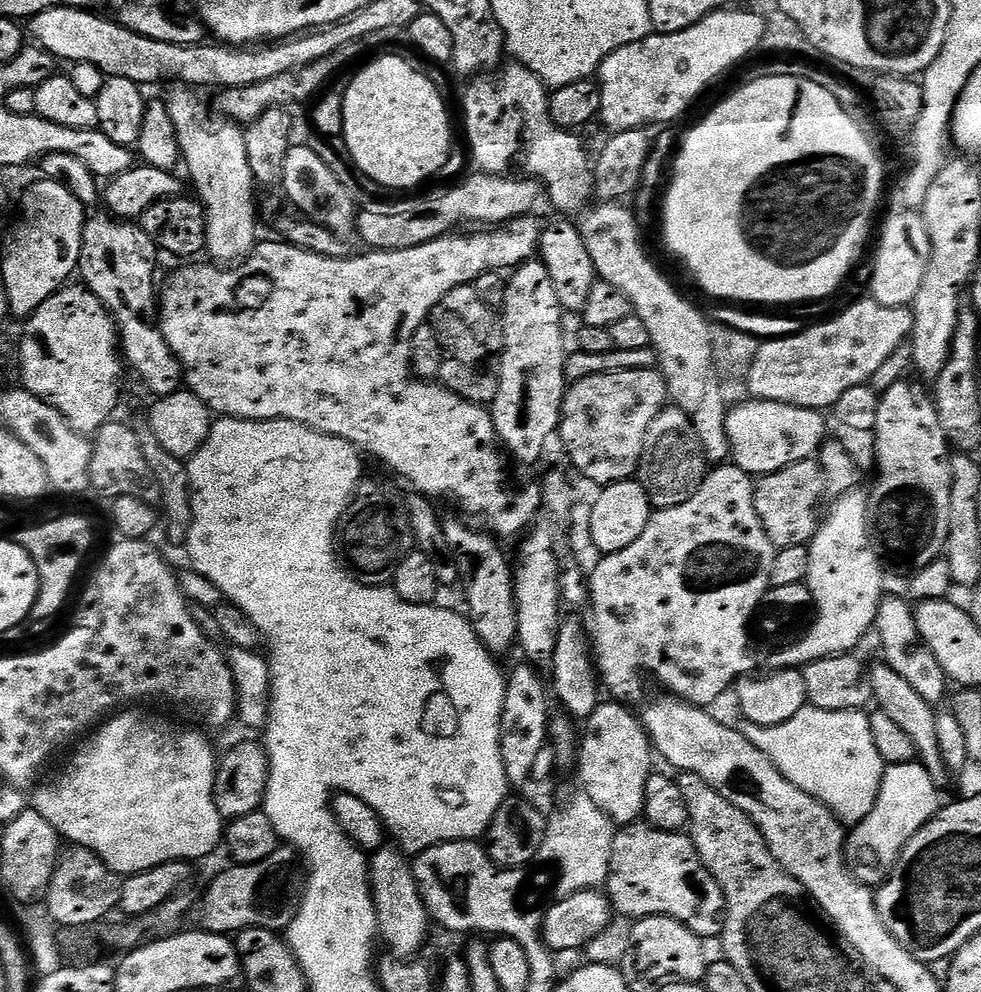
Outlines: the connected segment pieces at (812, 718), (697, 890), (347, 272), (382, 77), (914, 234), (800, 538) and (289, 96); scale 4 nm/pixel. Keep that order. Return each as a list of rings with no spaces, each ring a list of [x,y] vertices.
[[[806,706],[802,710],[798,710],[798,714],[794,714],[794,718],[790,718],[790,722],[782,722],[778,726],[770,726],[763,728],[757,724],[747,722],[739,725],[739,730],[750,742],[754,742],[754,746],[758,746],[758,750],[762,750],[762,754],[766,754],[770,758],[770,762],[774,762],[774,766],[778,766],[778,770],[786,777],[794,786],[798,786],[799,790],[804,790],[806,794],[812,795],[818,802],[825,804],[837,820],[844,826],[855,826],[862,822],[862,818],[866,818],[866,814],[870,814],[870,810],[874,806],[874,802],[880,793],[880,783],[884,777],[884,769],[886,767],[882,754],[878,754],[878,746],[874,746],[874,734],[870,734],[870,722],[868,716],[863,711],[859,712],[827,712],[821,708]]]
[[[644,822],[624,826],[614,838],[606,895],[621,917],[635,922],[647,916],[665,916],[685,924],[701,938],[719,937],[724,930],[724,895],[718,882],[706,870],[692,845],[691,835],[684,832],[662,832]]]
[[[529,214],[527,216],[520,217],[519,220],[511,221],[503,228],[497,230],[482,230],[476,233],[474,236],[460,236],[461,234],[449,234],[447,236],[439,236],[437,240],[431,240],[425,244],[419,244],[413,248],[407,248],[406,250],[398,250],[397,252],[381,252],[379,250],[368,250],[365,251],[365,256],[356,256],[356,254],[349,255],[347,260],[335,260],[334,258],[322,258],[322,254],[314,254],[313,252],[307,252],[306,250],[298,250],[294,246],[285,244],[283,242],[275,242],[276,244],[264,244],[264,242],[257,243],[256,247],[253,248],[251,256],[247,260],[235,265],[235,266],[217,266],[215,263],[207,262],[208,264],[196,264],[200,262],[192,262],[189,268],[180,268],[168,281],[164,284],[158,292],[158,323],[160,326],[160,332],[164,335],[164,340],[168,344],[168,348],[172,351],[172,355],[176,357],[181,369],[186,373],[186,388],[187,391],[192,392],[198,398],[202,398],[202,402],[213,414],[220,418],[231,418],[233,420],[293,420],[299,424],[304,424],[307,428],[311,428],[314,432],[321,432],[327,436],[337,436],[343,440],[348,440],[351,444],[356,445],[357,449],[369,452],[372,456],[377,456],[384,464],[389,464],[398,475],[404,480],[409,480],[412,483],[411,487],[415,491],[419,492],[421,496],[429,498],[437,498],[436,496],[445,496],[452,504],[457,504],[462,511],[465,512],[465,517],[471,518],[477,525],[483,526],[489,533],[495,534],[497,537],[505,538],[504,536],[516,536],[519,537],[521,533],[525,531],[537,519],[536,511],[541,511],[542,508],[542,492],[539,487],[536,488],[520,488],[515,492],[514,489],[508,485],[508,472],[504,469],[504,460],[506,461],[505,453],[502,451],[502,445],[498,434],[496,433],[496,427],[492,421],[492,413],[485,405],[472,404],[468,400],[464,400],[458,394],[454,394],[450,389],[444,387],[439,382],[429,382],[427,380],[415,379],[412,375],[412,343],[414,342],[414,334],[418,330],[418,326],[429,323],[432,311],[440,304],[442,298],[446,298],[446,294],[450,294],[450,290],[455,288],[466,288],[474,283],[479,276],[482,274],[490,274],[491,272],[503,272],[507,273],[509,270],[515,270],[522,264],[527,264],[529,260],[533,259],[539,253],[540,250],[540,236],[544,233],[545,225],[540,224],[539,215]]]
[[[384,56],[368,64],[356,77],[348,80],[344,95],[344,135],[342,143],[352,155],[351,163],[384,188],[416,188],[428,180],[448,160],[452,148],[452,128],[448,125],[448,108],[428,76],[423,76],[400,56]]]
[[[919,211],[896,212],[884,224],[880,232],[880,245],[876,248],[876,265],[872,268],[871,299],[882,306],[902,308],[911,305],[914,294],[918,294],[918,286],[922,286],[922,278],[926,278],[926,266],[930,266],[930,230],[926,230],[926,222]]]
[[[819,459],[794,462],[782,470],[772,472],[768,476],[761,476],[755,481],[756,493],[754,494],[754,510],[758,510],[758,518],[762,522],[762,530],[766,530],[766,538],[776,549],[789,548],[790,546],[807,546],[816,537],[818,519],[816,511],[820,508],[820,499],[825,499],[824,472],[820,469]]]
[[[347,44],[334,50],[334,54],[322,58],[310,66],[299,68],[297,72],[278,74],[278,78],[270,78],[270,82],[258,82],[258,86],[246,86],[245,88],[225,88],[219,93],[220,112],[224,115],[221,117],[227,118],[237,125],[247,126],[253,124],[258,118],[262,118],[262,114],[266,114],[266,110],[271,108],[287,109],[292,106],[288,104],[300,104],[303,100],[308,99],[311,101],[337,75],[335,72],[347,60],[355,58],[356,50],[358,50],[356,44]]]

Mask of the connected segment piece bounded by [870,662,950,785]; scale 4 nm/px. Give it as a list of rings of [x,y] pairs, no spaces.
[[[876,662],[871,665],[870,675],[872,678],[872,699],[875,707],[879,711],[889,716],[896,725],[914,742],[916,760],[934,778],[934,782],[939,785],[945,783],[944,779],[950,776],[948,768],[944,765],[942,750],[938,750],[938,722],[936,721],[937,709],[922,698],[903,678],[898,678],[894,670],[883,662]]]

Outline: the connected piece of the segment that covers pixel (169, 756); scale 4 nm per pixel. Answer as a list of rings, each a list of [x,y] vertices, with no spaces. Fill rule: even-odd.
[[[109,719],[99,725],[83,741],[85,744],[73,754],[72,761],[61,770],[60,777],[57,780],[52,780],[49,784],[41,783],[35,789],[35,792],[37,792],[34,806],[38,810],[38,814],[42,814],[42,818],[46,818],[46,822],[50,822],[50,826],[54,826],[54,830],[59,832],[69,845],[89,848],[109,870],[124,878],[135,876],[137,872],[145,872],[163,864],[200,860],[203,856],[210,855],[216,847],[221,847],[222,837],[226,831],[226,821],[218,814],[218,806],[214,802],[214,782],[216,781],[216,769],[218,767],[218,752],[212,749],[211,742],[200,732],[184,732],[181,736],[176,736],[175,730],[167,728],[164,724],[139,724],[136,720],[116,719]]]

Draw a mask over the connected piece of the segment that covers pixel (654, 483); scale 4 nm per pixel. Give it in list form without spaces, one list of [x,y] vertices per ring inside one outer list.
[[[678,407],[663,408],[658,418],[654,418],[644,439],[644,453],[640,456],[638,473],[640,484],[646,490],[653,509],[682,506],[682,502],[686,502],[686,498],[693,496],[698,486],[702,486],[709,471],[710,465],[704,457],[702,442],[698,442],[694,422],[690,422],[690,418],[686,418],[684,411]]]

